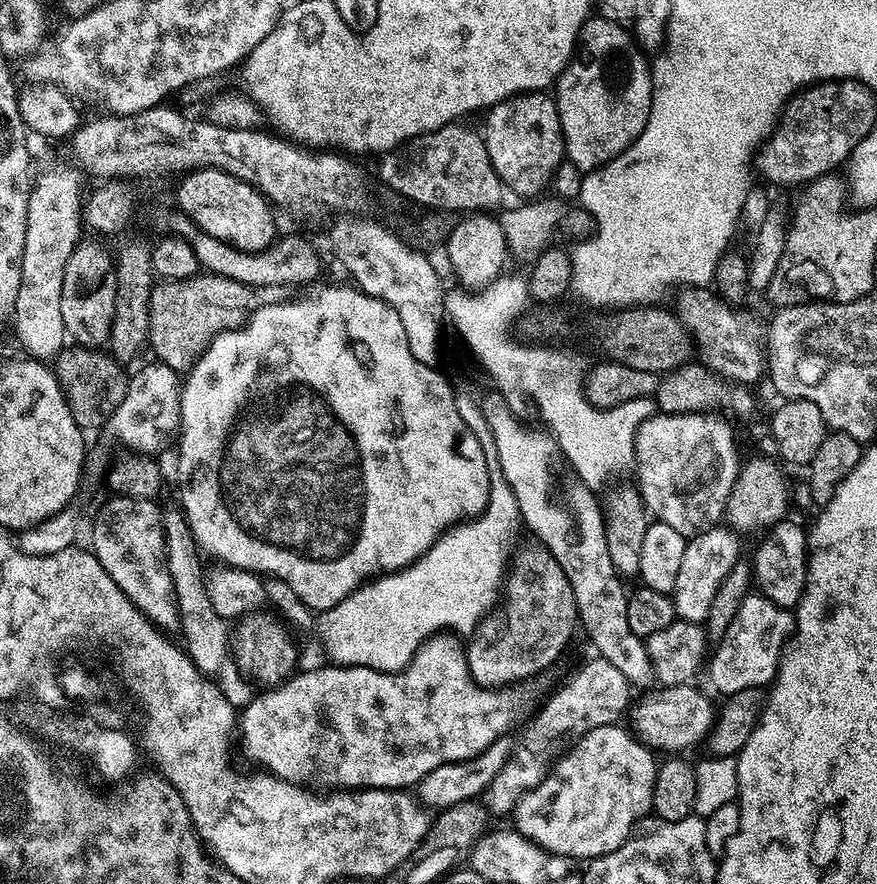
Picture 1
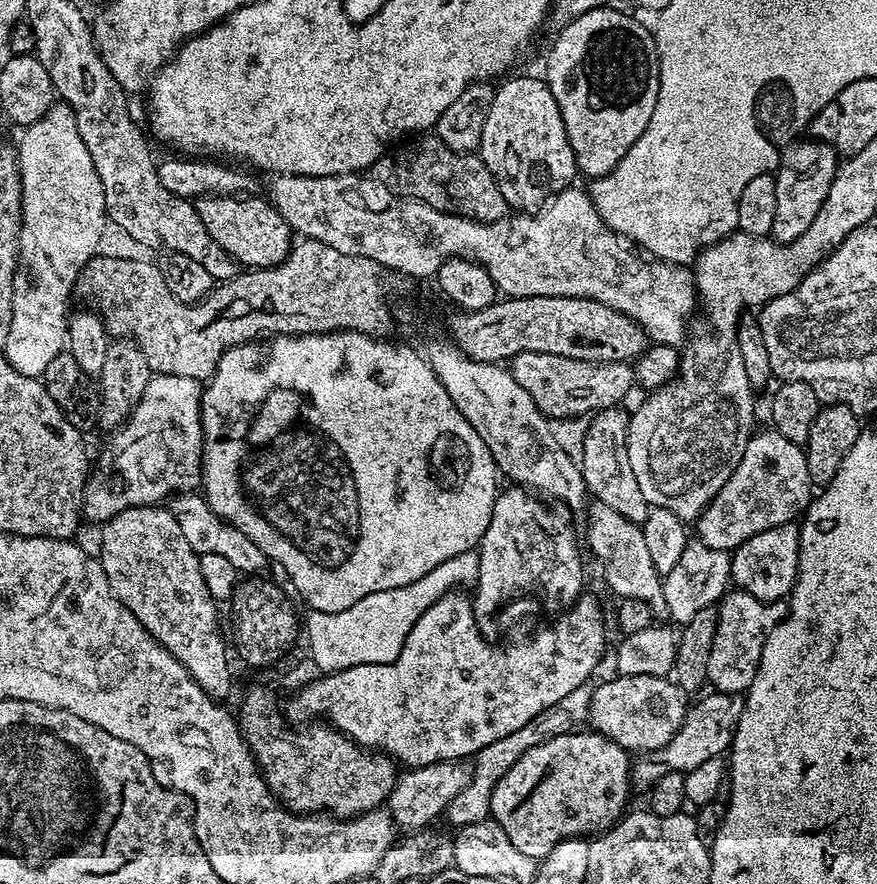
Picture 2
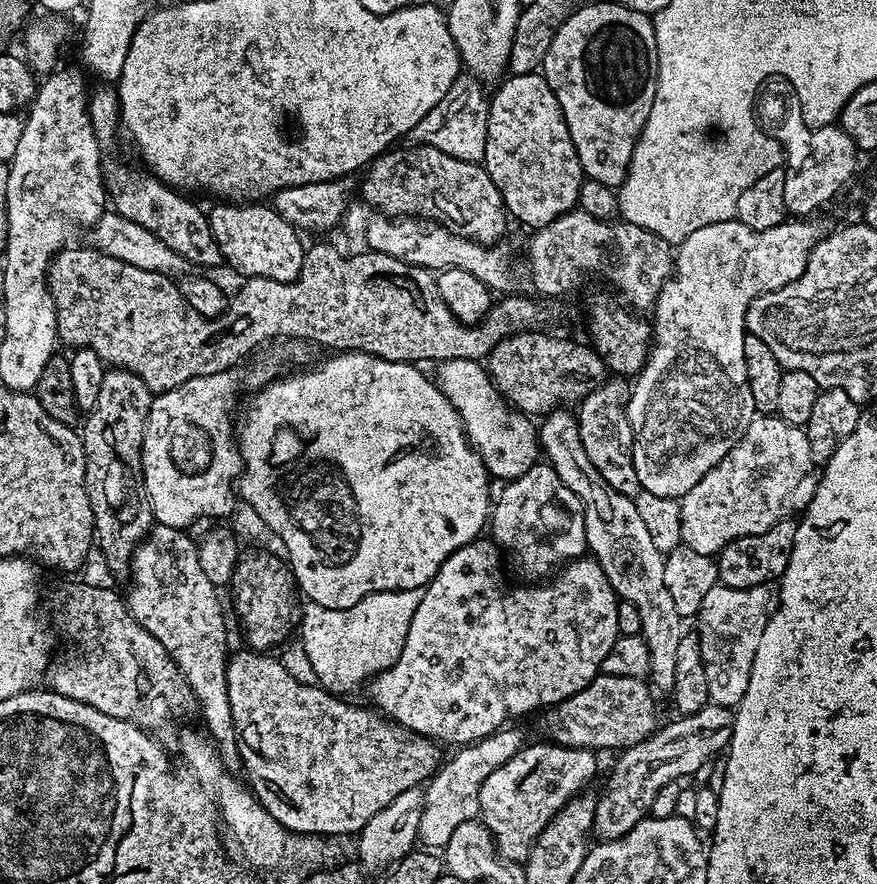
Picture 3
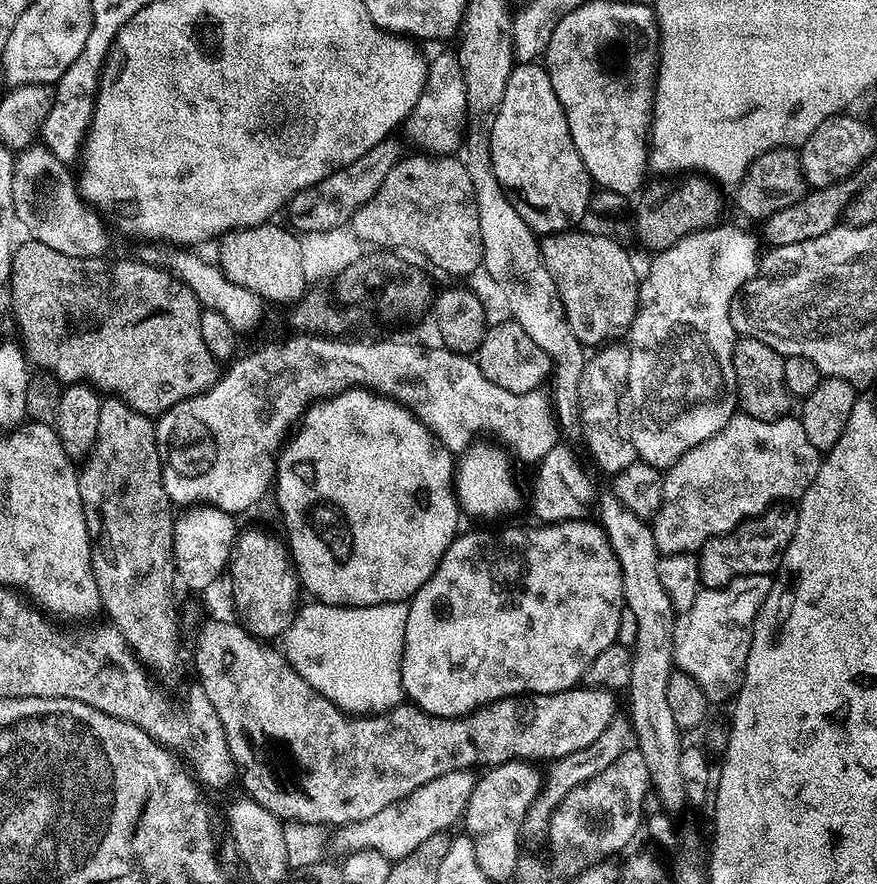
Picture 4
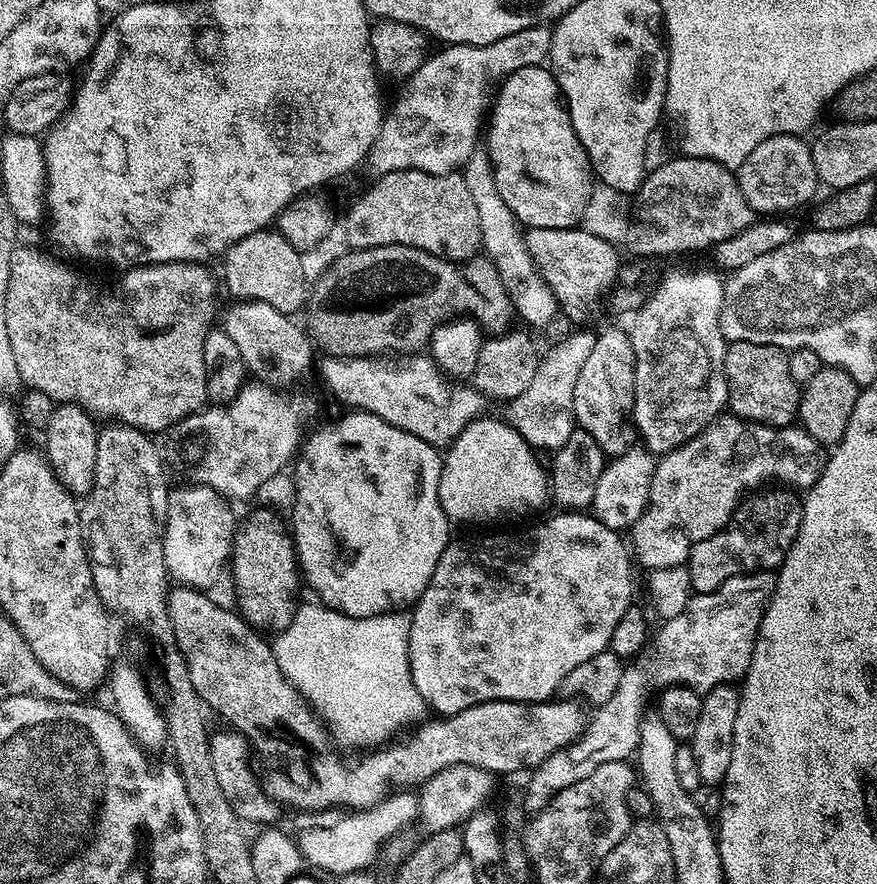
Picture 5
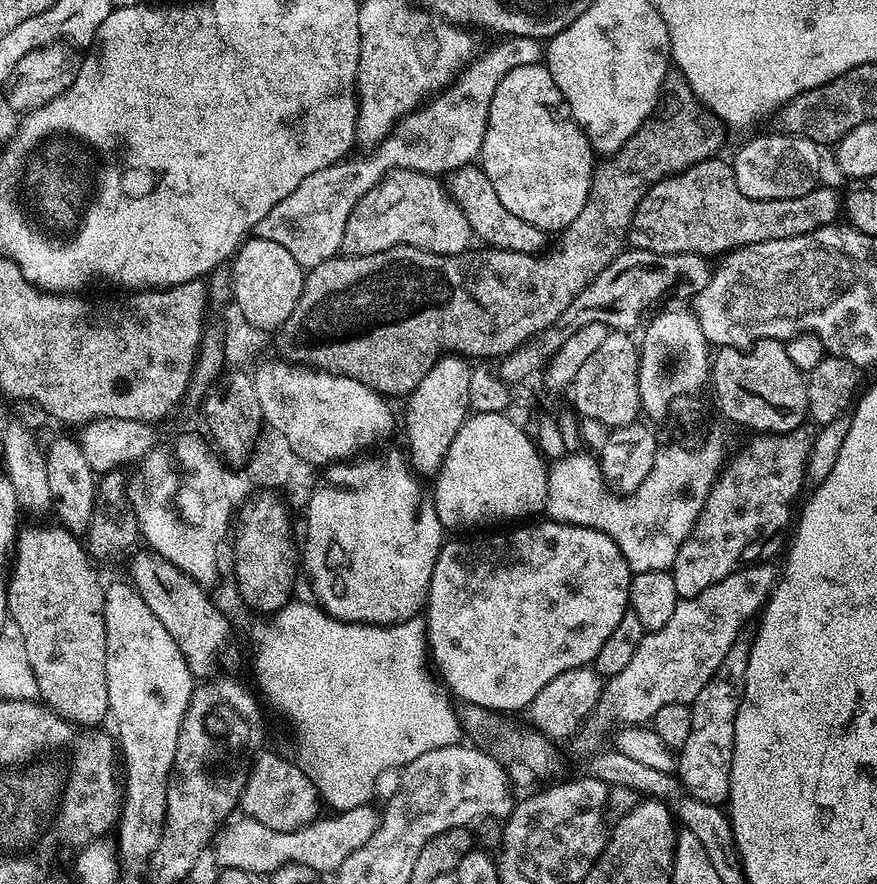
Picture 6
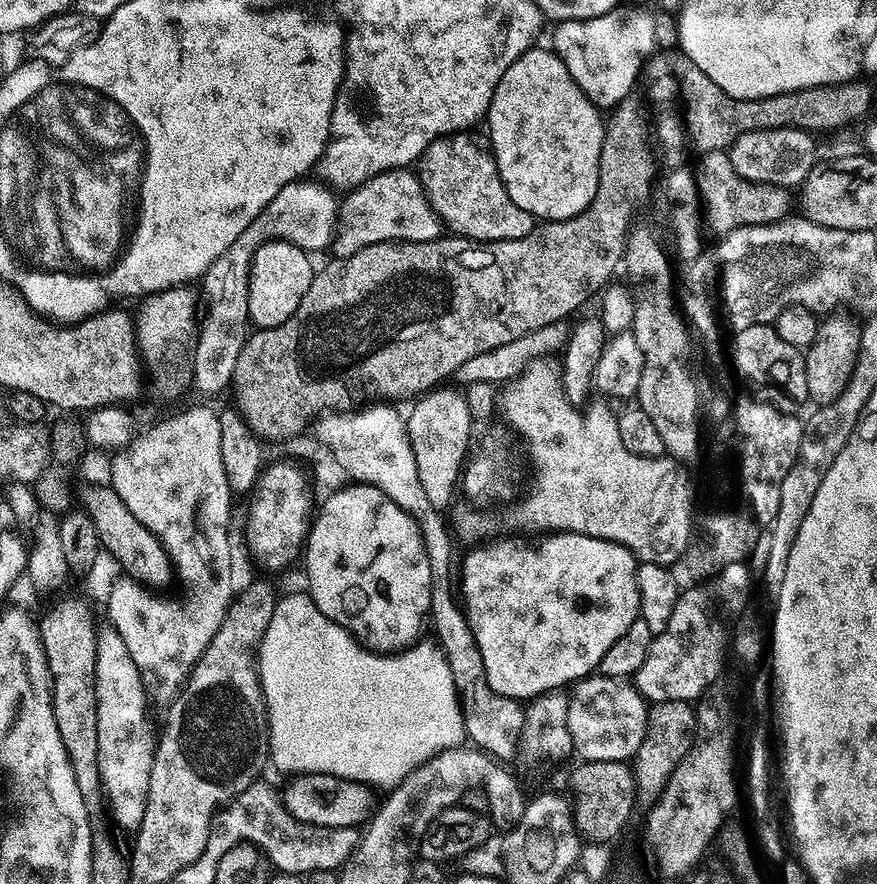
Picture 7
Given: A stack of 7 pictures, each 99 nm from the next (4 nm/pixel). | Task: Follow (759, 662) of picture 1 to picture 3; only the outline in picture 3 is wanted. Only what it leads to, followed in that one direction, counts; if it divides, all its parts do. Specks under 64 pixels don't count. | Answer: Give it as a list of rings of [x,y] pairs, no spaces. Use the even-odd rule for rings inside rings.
[[[718,582],[707,592],[706,598],[702,598],[702,606],[694,617],[694,631],[700,638],[702,666],[706,666],[706,690],[711,703],[735,709],[742,702],[746,686],[750,686],[750,666],[754,666],[754,653],[762,639],[762,630],[766,630],[770,605],[774,600],[773,593],[771,596],[768,590],[768,584],[731,588]]]

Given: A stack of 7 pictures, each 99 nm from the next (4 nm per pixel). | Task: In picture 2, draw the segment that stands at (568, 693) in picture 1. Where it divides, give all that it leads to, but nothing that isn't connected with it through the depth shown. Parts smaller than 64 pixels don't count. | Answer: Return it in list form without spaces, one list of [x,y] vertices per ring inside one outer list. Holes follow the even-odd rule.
[[[591,683],[578,686],[578,690],[566,694],[562,702],[554,702],[554,706],[542,710],[542,714],[530,718],[530,722],[514,730],[514,734],[506,734],[506,738],[498,738],[498,742],[490,742],[490,746],[477,752],[474,757],[476,765],[474,763],[471,765],[468,784],[462,790],[462,794],[458,794],[458,798],[454,798],[448,804],[446,820],[453,824],[453,829],[459,830],[467,824],[489,819],[492,811],[492,795],[494,786],[498,786],[498,778],[502,778],[502,774],[506,774],[506,770],[510,770],[510,766],[514,766],[514,762],[518,762],[518,758],[522,758],[526,750],[555,736],[579,729],[588,719],[588,707],[592,701],[593,689]]]

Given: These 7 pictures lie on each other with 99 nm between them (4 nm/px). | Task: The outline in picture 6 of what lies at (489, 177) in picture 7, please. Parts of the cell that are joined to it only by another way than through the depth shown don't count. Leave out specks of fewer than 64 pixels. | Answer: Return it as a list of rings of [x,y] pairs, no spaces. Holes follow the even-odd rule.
[[[465,166],[455,173],[456,192],[454,188],[454,199],[460,208],[464,211],[465,218],[470,222],[472,227],[472,235],[477,241],[483,242],[485,245],[494,248],[505,248],[507,252],[530,252],[540,254],[545,251],[544,240],[546,234],[540,228],[530,226],[530,222],[522,222],[522,218],[518,218],[518,214],[510,214],[510,210],[506,210],[506,206],[502,206],[502,202],[498,202],[498,194],[494,194],[494,186],[486,178],[483,170],[476,166]]]

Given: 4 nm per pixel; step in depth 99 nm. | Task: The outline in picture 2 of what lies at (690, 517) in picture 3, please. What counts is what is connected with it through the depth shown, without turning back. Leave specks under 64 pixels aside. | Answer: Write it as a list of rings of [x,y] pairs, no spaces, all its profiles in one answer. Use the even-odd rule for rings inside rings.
[[[757,431],[748,439],[746,450],[726,486],[704,508],[700,519],[695,521],[695,535],[714,550],[731,553],[746,538],[762,534],[774,526],[791,524],[796,515],[803,513],[814,499],[814,485],[808,469],[805,449],[790,442],[781,432]]]

